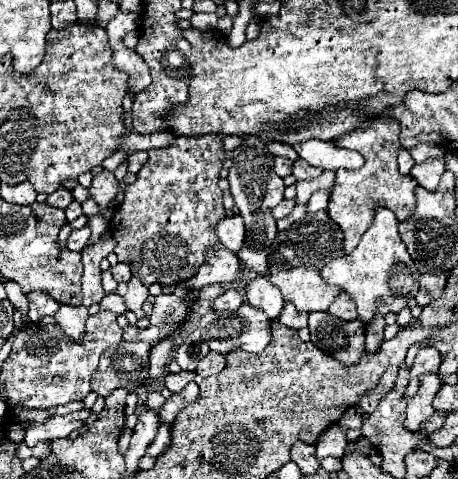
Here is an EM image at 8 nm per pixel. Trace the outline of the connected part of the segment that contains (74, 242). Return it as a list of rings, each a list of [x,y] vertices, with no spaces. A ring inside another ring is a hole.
[[[86,224],[84,228],[80,228],[80,230],[74,230],[74,232],[70,234],[66,248],[68,248],[68,250],[76,250],[76,252],[80,252],[80,250],[86,246],[88,238],[90,238],[90,226]]]

